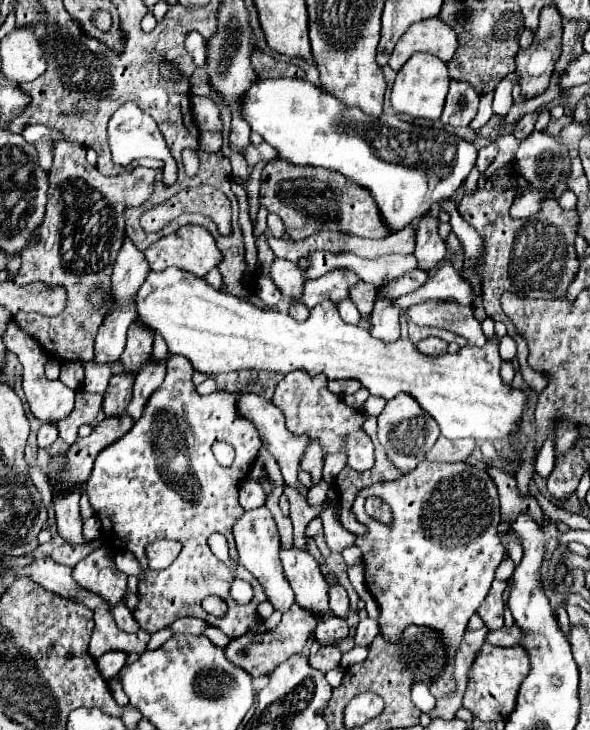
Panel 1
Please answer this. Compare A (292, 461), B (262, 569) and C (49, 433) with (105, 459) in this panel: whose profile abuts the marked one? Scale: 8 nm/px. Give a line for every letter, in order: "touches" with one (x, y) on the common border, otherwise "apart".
A: touches (248, 420)
B: touches (255, 579)
C: apart

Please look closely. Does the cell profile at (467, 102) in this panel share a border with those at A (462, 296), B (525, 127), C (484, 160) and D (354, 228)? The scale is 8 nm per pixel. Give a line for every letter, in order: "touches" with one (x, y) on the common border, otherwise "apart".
A: apart
B: apart
C: apart
D: apart

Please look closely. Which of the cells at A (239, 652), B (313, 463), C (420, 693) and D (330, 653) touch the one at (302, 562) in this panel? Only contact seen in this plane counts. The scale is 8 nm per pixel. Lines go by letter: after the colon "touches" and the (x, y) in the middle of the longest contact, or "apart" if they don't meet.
A: touches (306, 611)
B: apart
C: apart
D: apart

